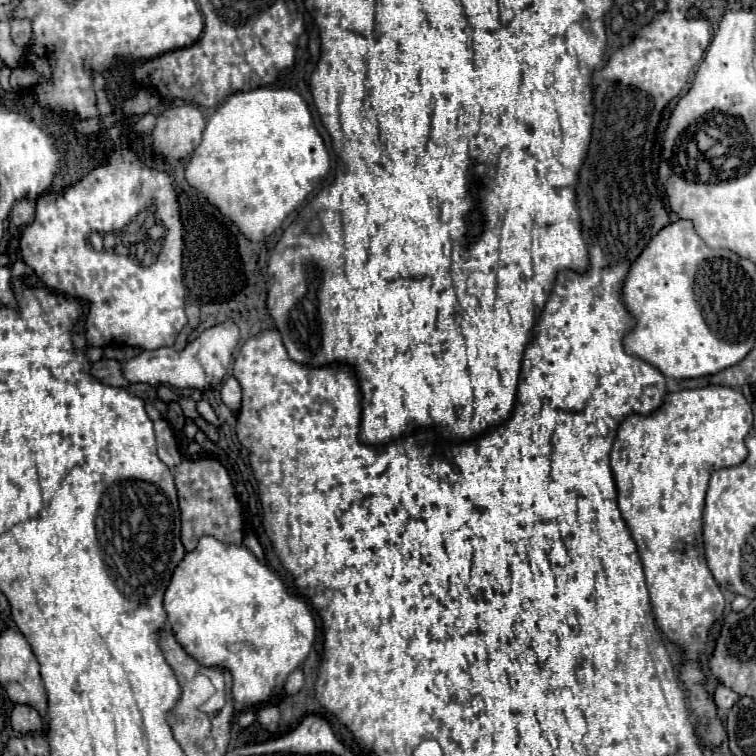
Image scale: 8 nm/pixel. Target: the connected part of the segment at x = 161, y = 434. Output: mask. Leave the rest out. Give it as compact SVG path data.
M165 419L155 421L155 437L157 437L157 455L159 459L169 467L177 467L177 463L181 463L181 453L179 453L179 445L177 439L169 427L169 423Z

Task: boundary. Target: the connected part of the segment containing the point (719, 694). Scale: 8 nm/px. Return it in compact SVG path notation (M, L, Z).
M717 687L713 697L715 697L715 703L721 713L727 713L733 707L733 703L737 703L737 699L739 699L739 695L729 687Z

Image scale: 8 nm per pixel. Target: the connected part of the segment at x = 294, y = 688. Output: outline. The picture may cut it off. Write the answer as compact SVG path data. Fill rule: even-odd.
M297 669L287 677L285 687L283 687L283 695L295 695L301 687L303 687L303 673L301 673L301 669Z

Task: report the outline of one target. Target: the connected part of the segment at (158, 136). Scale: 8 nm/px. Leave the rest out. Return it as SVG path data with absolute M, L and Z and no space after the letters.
M197 105L171 107L157 117L151 147L161 159L187 159L201 143L203 129L205 119Z

